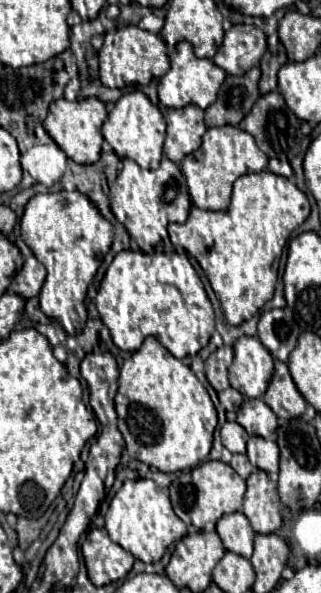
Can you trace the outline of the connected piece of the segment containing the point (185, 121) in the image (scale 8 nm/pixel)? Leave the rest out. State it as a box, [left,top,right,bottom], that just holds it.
[165,106,207,164]

